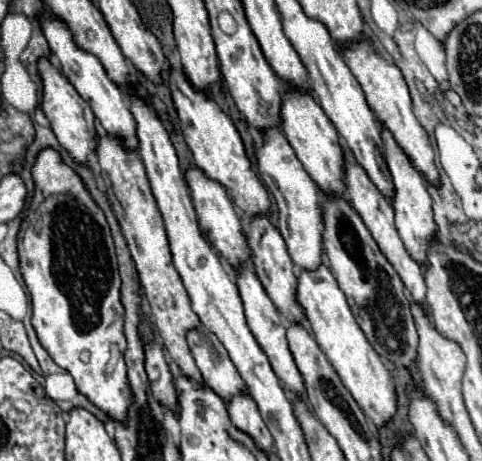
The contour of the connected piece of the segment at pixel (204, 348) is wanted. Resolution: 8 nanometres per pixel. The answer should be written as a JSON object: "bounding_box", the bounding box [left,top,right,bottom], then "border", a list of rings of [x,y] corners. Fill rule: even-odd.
{"bounding_box":[186,325,246,401],"border":[[[204,325],[190,329],[186,333],[186,341],[192,357],[196,359],[204,383],[212,387],[224,401],[228,401],[234,393],[246,389],[234,363],[230,361],[228,351],[218,341],[218,337],[210,333]]]}

